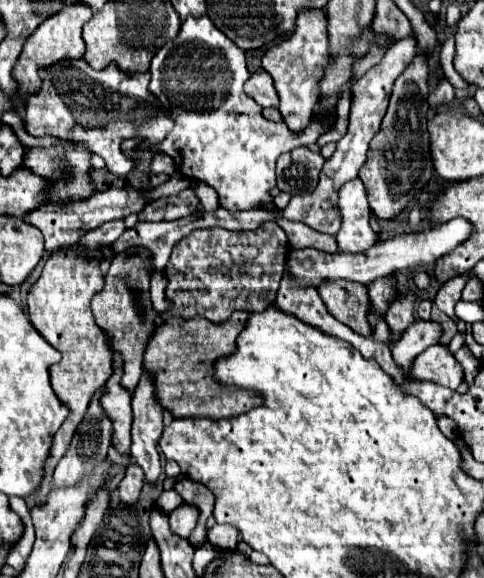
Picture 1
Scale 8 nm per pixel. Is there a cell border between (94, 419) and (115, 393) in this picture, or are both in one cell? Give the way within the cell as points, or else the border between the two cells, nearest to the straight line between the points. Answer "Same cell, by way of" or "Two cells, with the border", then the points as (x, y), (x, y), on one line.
Two cells, with the border (103, 392), (103, 395), (100, 397), (99, 400), (101, 408), (104, 410), (104, 413), (113, 421), (111, 445)

